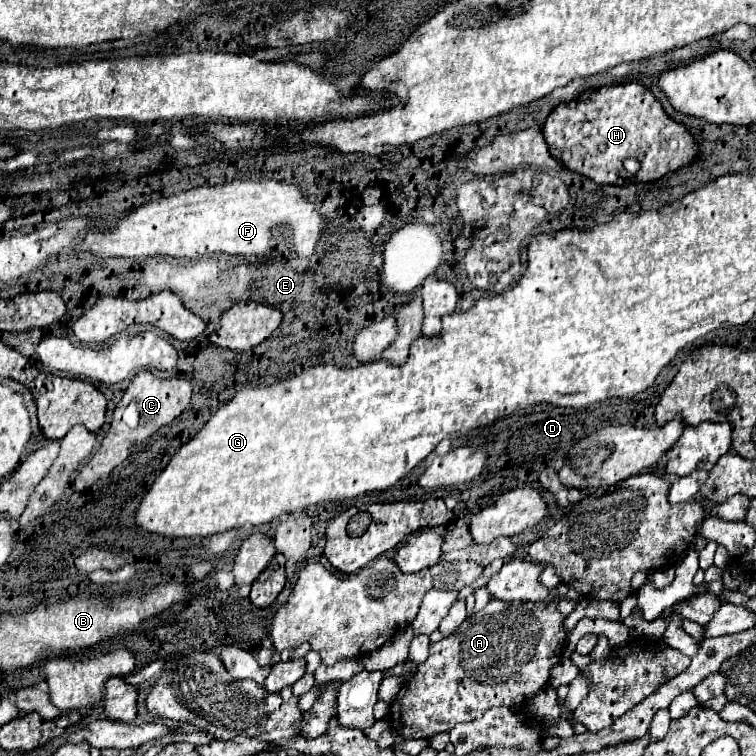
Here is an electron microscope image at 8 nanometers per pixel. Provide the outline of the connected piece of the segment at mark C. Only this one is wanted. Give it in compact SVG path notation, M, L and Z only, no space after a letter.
M150 371L136 373L132 383L128 385L128 389L124 391L120 403L114 409L114 419L110 423L108 435L104 437L102 445L94 451L92 459L84 465L84 469L76 477L76 481L74 481L76 489L82 491L82 489L90 487L94 481L104 479L106 477L104 471L108 473L112 467L120 465L126 459L126 453L130 451L130 447L134 443L144 441L146 437L156 433L158 427L168 425L172 419L176 419L190 405L190 397L192 397L192 383L186 379L178 379L178 377L158 379Z

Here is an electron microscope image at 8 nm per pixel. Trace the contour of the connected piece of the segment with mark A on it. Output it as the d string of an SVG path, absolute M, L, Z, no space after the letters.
M490 601L482 611L466 617L452 635L430 645L428 659L418 665L418 671L402 685L396 701L390 705L390 725L394 733L404 739L430 739L442 731L450 731L458 723L480 719L490 707L514 707L528 703L538 689L546 685L550 669L560 661L564 641L564 615L560 615L552 603L538 601L524 605L522 601Z

